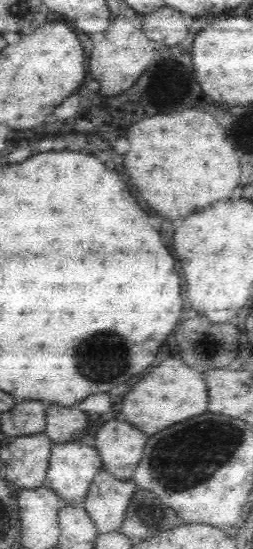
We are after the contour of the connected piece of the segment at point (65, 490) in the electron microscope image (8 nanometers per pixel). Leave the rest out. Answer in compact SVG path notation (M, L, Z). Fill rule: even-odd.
M57 442L51 449L45 486L61 499L82 504L95 475L103 469L95 447Z

